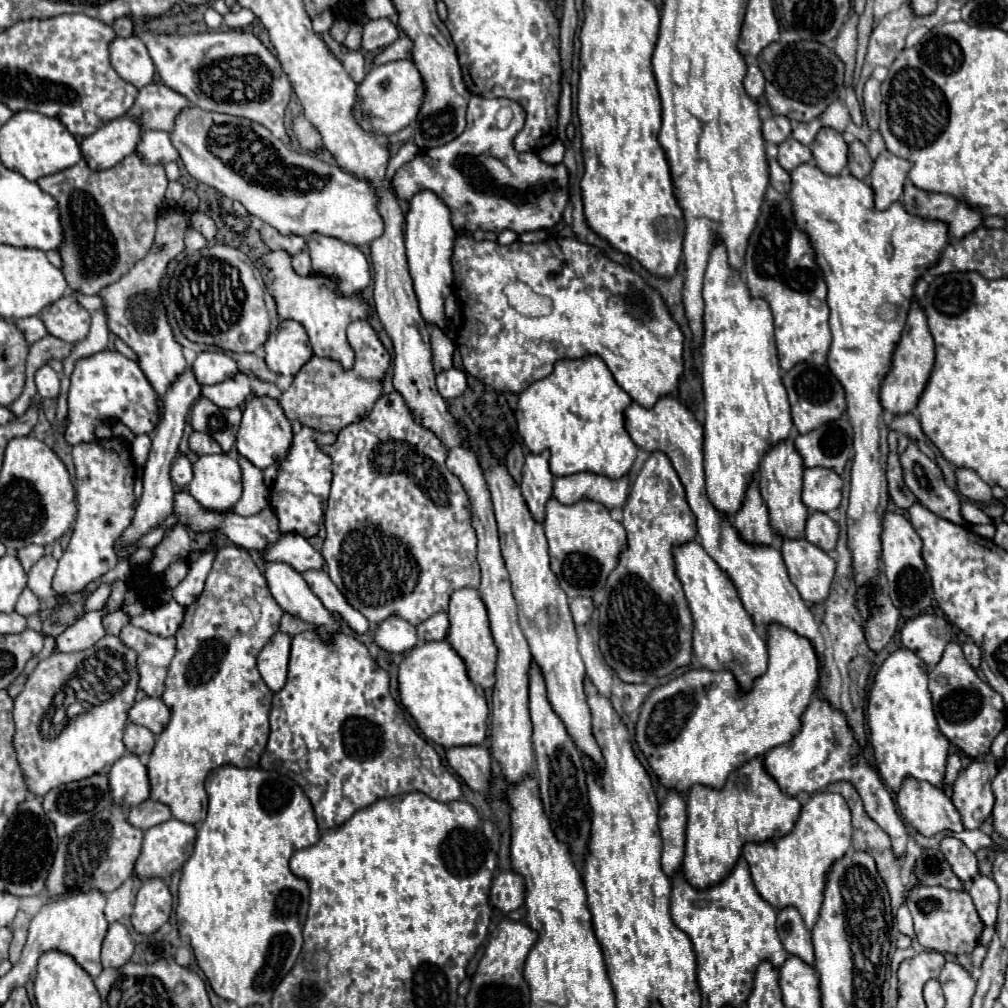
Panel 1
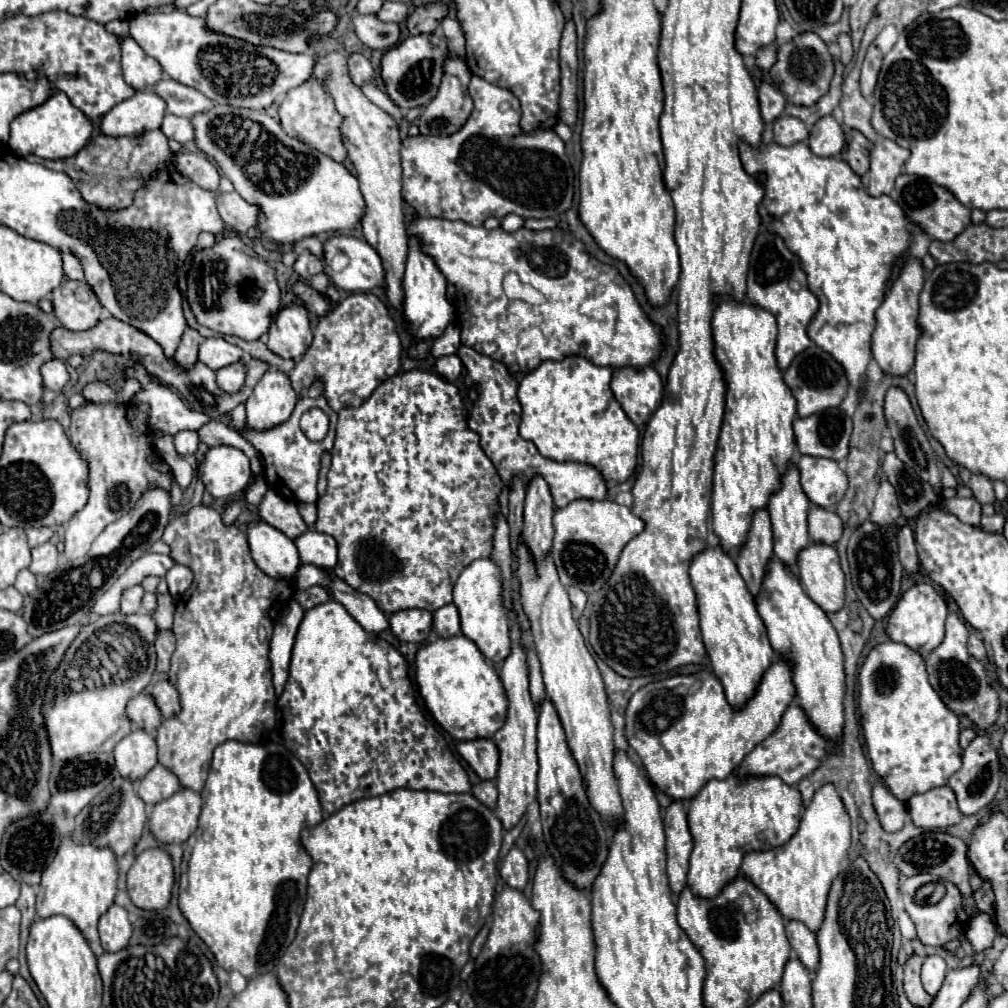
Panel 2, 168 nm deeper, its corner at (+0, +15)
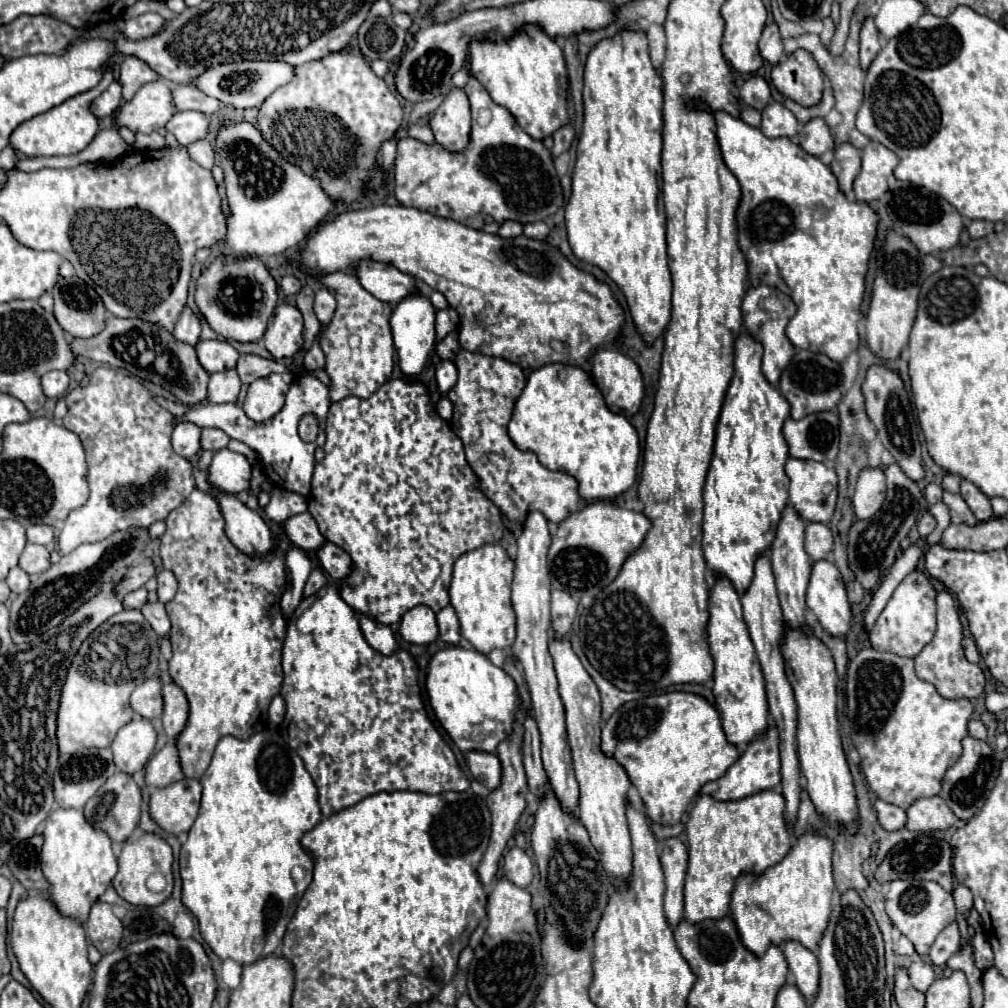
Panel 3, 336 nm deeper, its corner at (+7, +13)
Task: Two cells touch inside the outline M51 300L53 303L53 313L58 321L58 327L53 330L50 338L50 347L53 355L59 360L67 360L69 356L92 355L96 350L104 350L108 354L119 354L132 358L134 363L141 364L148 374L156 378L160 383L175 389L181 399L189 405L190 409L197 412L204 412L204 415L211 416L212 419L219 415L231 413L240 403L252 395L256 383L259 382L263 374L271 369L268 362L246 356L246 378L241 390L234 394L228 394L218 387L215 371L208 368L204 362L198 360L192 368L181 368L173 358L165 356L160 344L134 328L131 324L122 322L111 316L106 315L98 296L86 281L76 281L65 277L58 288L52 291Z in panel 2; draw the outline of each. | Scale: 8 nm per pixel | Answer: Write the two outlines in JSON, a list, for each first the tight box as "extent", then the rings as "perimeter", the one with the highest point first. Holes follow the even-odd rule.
[{"extent":[50,277,105,330],"perimeter":[[[65,277],[50,297],[58,326],[67,330],[90,330],[105,316],[98,296],[86,281]]]},{"extent":[50,316,271,419],"perimeter":[[[104,316],[96,326],[90,330],[84,331],[71,331],[64,327],[58,326],[53,330],[50,338],[50,347],[53,355],[59,360],[67,360],[69,356],[92,355],[96,350],[104,350],[108,354],[119,354],[120,356],[127,356],[132,358],[134,363],[141,364],[148,374],[156,378],[160,383],[175,389],[181,399],[189,405],[190,409],[197,410],[197,412],[204,412],[204,415],[211,416],[212,419],[217,418],[219,415],[227,415],[231,413],[236,406],[240,403],[246,403],[246,400],[252,395],[252,391],[256,383],[259,382],[263,374],[271,369],[268,362],[246,356],[246,378],[241,390],[234,394],[228,394],[218,387],[217,377],[215,371],[208,368],[204,362],[198,360],[192,368],[181,368],[176,364],[173,358],[165,356],[163,348],[160,344],[148,336],[145,332],[141,332],[138,328],[134,328],[131,324],[122,322],[111,316]]]}]

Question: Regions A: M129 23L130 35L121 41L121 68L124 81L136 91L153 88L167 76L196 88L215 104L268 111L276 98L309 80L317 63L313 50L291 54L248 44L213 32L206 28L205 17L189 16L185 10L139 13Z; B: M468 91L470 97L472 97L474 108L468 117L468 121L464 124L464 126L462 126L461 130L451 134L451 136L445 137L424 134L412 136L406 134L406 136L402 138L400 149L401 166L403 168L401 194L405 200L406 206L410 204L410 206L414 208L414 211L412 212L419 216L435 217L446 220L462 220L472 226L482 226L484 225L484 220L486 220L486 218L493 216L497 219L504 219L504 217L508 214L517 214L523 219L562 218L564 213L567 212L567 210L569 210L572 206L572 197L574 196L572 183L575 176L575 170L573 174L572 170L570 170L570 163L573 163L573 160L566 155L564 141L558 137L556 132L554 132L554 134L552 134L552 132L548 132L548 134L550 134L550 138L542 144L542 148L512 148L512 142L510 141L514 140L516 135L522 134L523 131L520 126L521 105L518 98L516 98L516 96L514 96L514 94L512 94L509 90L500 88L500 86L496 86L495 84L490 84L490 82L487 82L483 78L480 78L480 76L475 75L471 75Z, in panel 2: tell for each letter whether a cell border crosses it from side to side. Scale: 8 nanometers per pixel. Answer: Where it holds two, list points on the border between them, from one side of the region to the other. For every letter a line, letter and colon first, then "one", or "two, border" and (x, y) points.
A: two, border (129, 37), (155, 59), (166, 75)
B: one

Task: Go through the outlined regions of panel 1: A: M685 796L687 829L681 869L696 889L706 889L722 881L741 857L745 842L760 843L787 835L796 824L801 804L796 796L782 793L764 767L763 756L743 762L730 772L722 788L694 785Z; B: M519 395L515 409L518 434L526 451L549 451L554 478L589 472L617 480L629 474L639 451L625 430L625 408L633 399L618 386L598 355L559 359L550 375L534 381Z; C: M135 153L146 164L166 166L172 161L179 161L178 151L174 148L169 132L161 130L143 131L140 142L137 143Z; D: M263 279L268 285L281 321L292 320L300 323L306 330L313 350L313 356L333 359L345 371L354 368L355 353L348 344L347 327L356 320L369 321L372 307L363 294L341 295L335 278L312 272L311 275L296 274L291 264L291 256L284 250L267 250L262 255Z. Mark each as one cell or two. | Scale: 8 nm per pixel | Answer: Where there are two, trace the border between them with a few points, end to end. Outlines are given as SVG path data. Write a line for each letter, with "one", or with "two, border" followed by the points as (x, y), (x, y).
A: one
B: one
C: one
D: one

